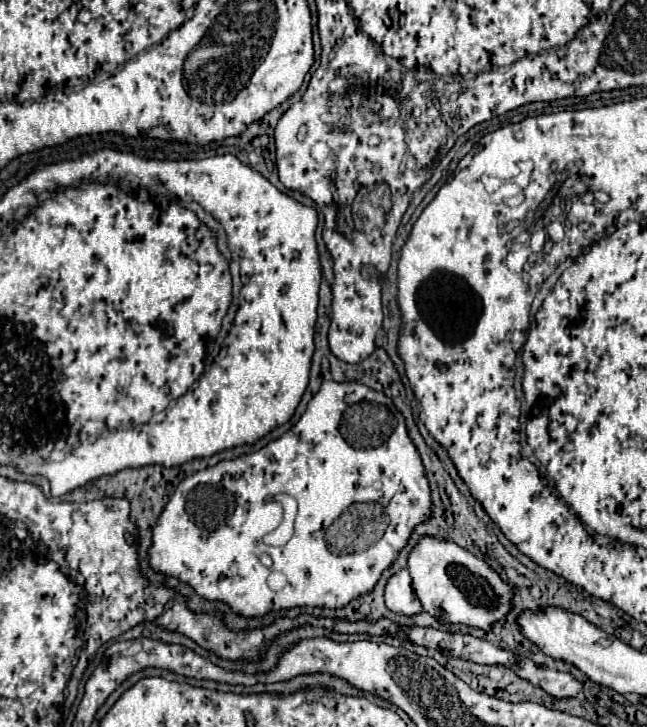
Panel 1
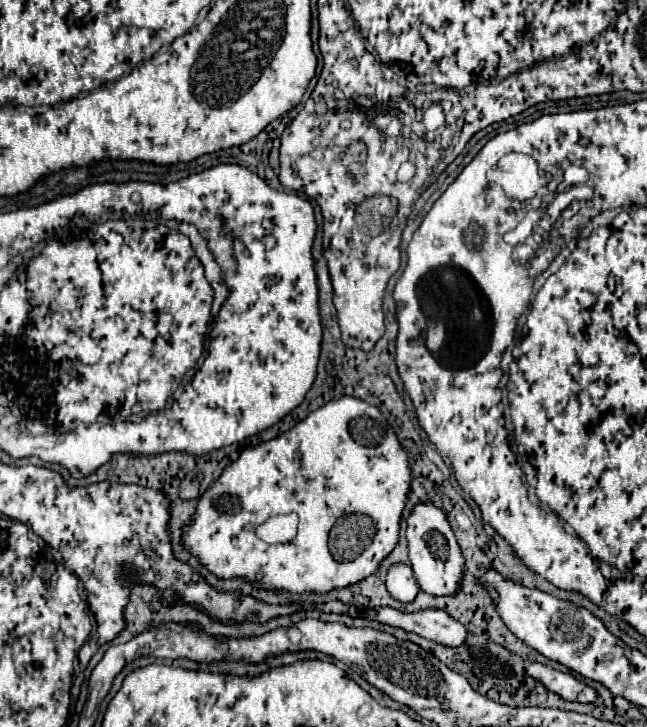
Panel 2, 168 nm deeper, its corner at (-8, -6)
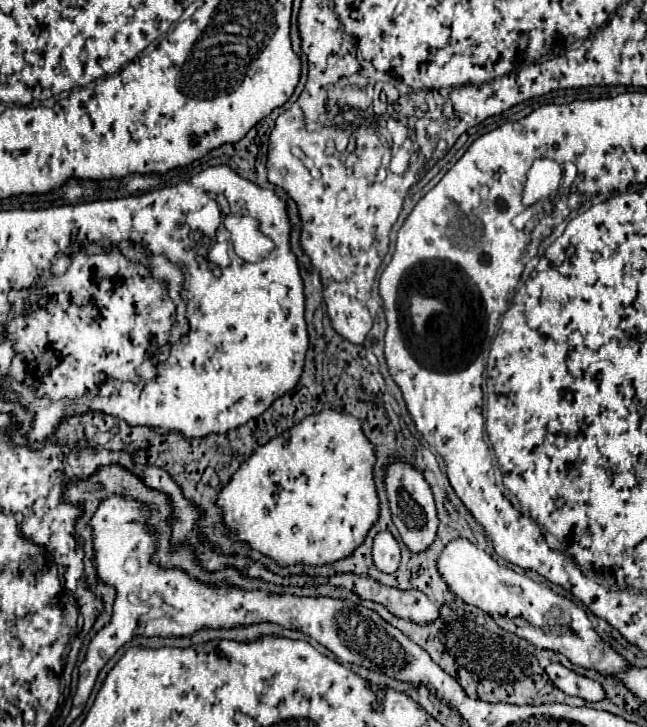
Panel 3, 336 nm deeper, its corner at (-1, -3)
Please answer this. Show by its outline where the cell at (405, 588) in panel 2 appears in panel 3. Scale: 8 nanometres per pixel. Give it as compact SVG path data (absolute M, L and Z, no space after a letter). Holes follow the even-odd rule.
M380 531L374 537L372 545L374 565L384 573L394 573L400 565L400 547L390 531Z

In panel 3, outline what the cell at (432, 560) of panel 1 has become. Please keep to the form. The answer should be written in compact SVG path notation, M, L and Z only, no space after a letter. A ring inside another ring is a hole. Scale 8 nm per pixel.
M396 459L394 463L388 463L384 467L384 487L386 487L386 493L388 493L392 521L398 527L400 537L408 545L408 549L414 551L414 553L420 553L426 547L430 547L434 537L436 537L438 517L436 517L434 497L432 497L432 491L428 487L428 483L424 481L424 475L416 467L412 467L410 463L406 463L402 459Z

